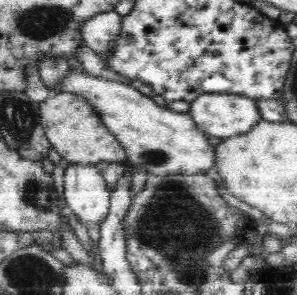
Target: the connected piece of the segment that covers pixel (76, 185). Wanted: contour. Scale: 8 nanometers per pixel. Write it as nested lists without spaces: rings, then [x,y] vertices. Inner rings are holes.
[[[69,161],[64,171],[64,199],[82,223],[103,221],[109,209],[109,189],[101,170],[93,163]]]

